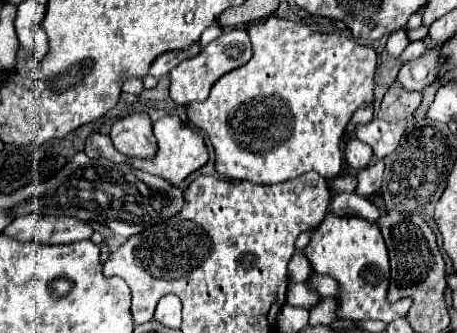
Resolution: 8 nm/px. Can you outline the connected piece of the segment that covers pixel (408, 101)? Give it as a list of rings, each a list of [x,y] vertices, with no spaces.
[[[394,82],[394,86],[390,86],[388,92],[384,94],[384,100],[378,110],[378,118],[386,122],[398,122],[414,114],[420,102],[422,102],[422,92],[408,92],[402,88],[400,82]]]

